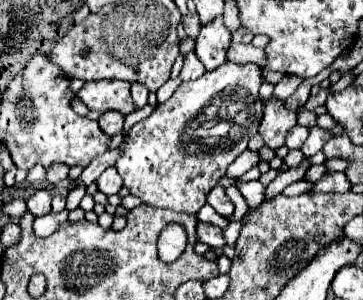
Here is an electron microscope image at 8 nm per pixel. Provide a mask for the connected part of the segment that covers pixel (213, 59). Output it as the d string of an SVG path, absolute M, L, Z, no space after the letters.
M222 16L204 24L198 38L196 38L196 56L202 60L206 70L216 70L218 66L226 64L226 52L230 48L230 32L222 22Z

